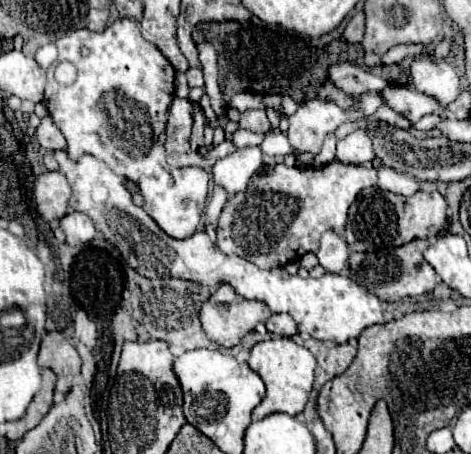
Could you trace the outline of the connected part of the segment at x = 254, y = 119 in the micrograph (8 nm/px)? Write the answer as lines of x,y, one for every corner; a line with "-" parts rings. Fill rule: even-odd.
246,111
240,117
240,127
260,133
260,131
268,131
270,129
270,121
266,117
266,111

